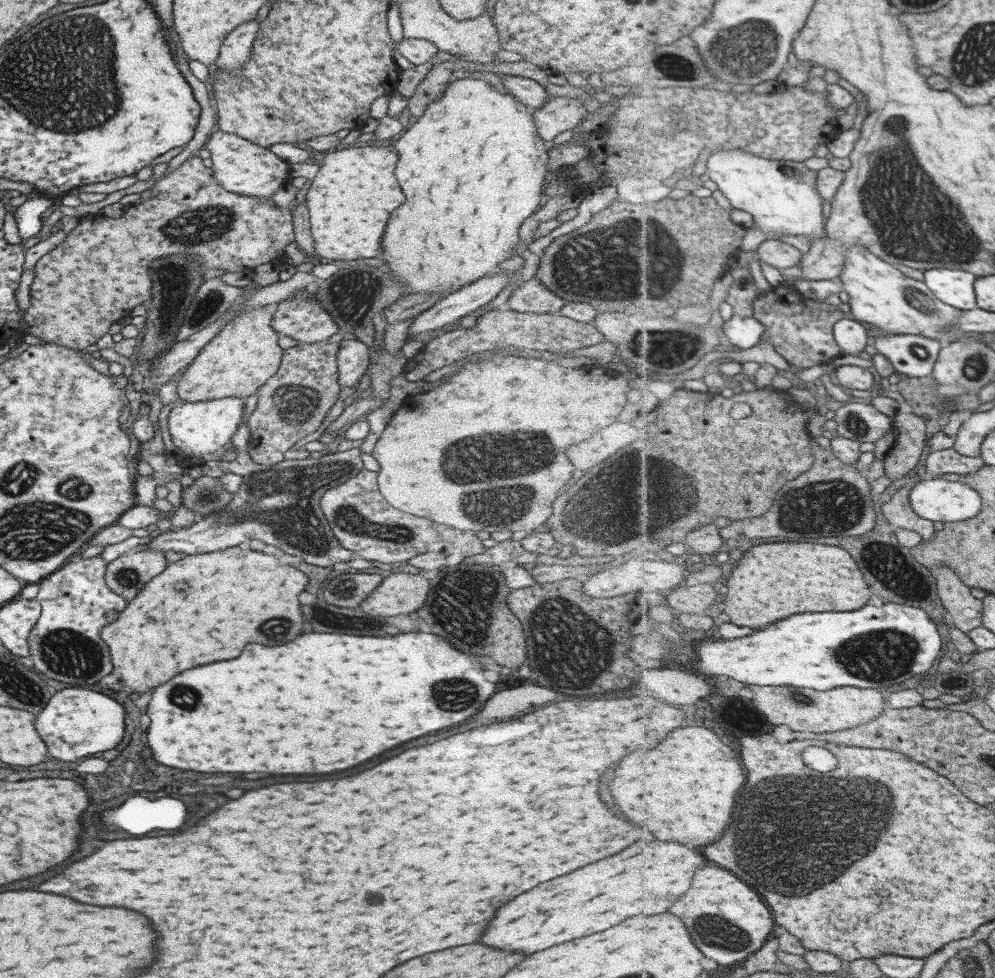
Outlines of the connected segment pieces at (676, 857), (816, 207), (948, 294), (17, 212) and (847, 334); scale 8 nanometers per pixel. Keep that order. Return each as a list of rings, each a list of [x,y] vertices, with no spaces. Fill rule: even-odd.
[[[635,842],[631,848],[621,850],[619,854],[613,854],[611,858],[603,858],[599,862],[593,862],[589,866],[583,866],[571,874],[563,874],[559,878],[553,878],[549,882],[543,882],[519,896],[515,896],[511,902],[503,904],[493,920],[489,922],[481,944],[485,942],[487,946],[493,948],[505,948],[505,950],[517,950],[517,952],[537,952],[545,950],[549,946],[581,938],[593,932],[601,932],[609,926],[619,924],[621,920],[641,914],[641,916],[653,916],[653,914],[663,914],[667,912],[687,890],[691,890],[693,878],[697,870],[701,870],[707,864],[705,856],[699,850],[691,850],[679,842]]]
[[[743,148],[721,150],[711,156],[707,174],[733,208],[753,216],[758,229],[745,229],[741,246],[744,251],[753,252],[769,239],[791,240],[795,236],[807,236],[813,242],[827,234],[827,206],[823,206],[825,199],[819,190],[819,173],[809,170],[803,163],[765,160]]]
[[[936,268],[925,271],[927,286],[943,301],[961,311],[978,308],[976,274],[968,270]]]
[[[49,198],[27,199],[17,208],[13,207],[12,213],[17,221],[18,235],[24,241],[33,239],[37,236],[42,221],[40,213],[45,212],[47,207],[51,206]]]
[[[855,318],[836,321],[834,335],[842,346],[843,355],[857,356],[872,340],[870,326]]]

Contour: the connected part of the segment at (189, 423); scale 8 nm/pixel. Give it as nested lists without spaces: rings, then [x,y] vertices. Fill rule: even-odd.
[[[227,397],[203,402],[176,404],[167,416],[167,432],[181,455],[175,457],[183,468],[207,460],[221,460],[221,453],[231,445],[229,441],[243,420],[244,400]]]

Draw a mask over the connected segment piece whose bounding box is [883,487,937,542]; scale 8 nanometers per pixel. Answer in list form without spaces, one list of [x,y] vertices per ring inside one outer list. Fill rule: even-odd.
[[[903,487],[897,491],[891,502],[885,504],[883,512],[887,517],[888,528],[896,529],[901,527],[918,532],[925,541],[929,542],[937,532],[935,524],[931,520],[919,517],[913,511],[910,492],[911,489]]]

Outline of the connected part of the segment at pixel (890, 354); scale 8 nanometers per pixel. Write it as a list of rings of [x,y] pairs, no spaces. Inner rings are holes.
[[[903,334],[877,337],[874,345],[901,377],[919,380],[932,377],[944,343],[917,334]]]

